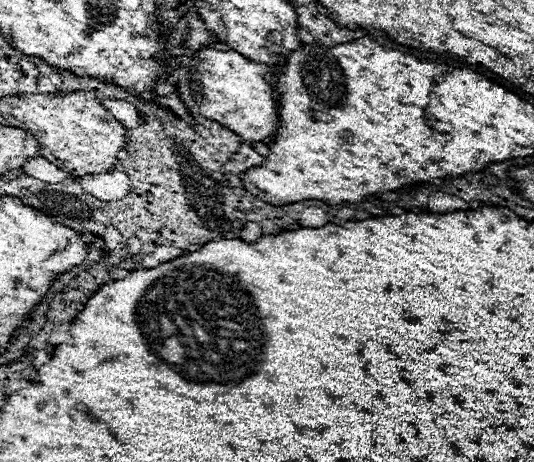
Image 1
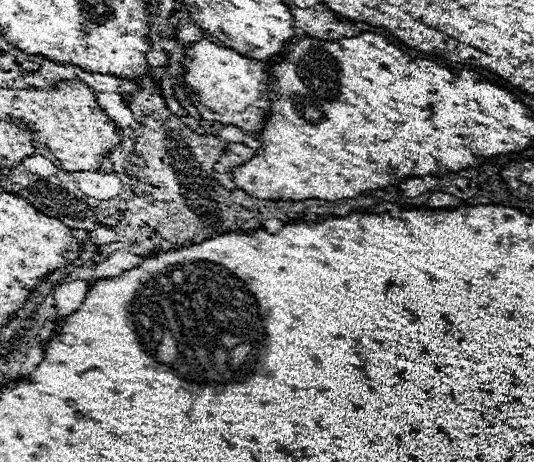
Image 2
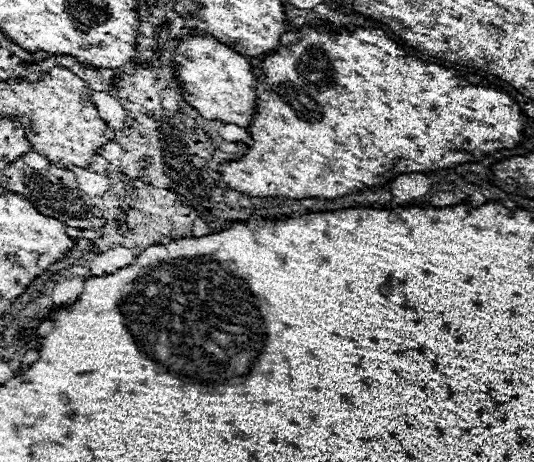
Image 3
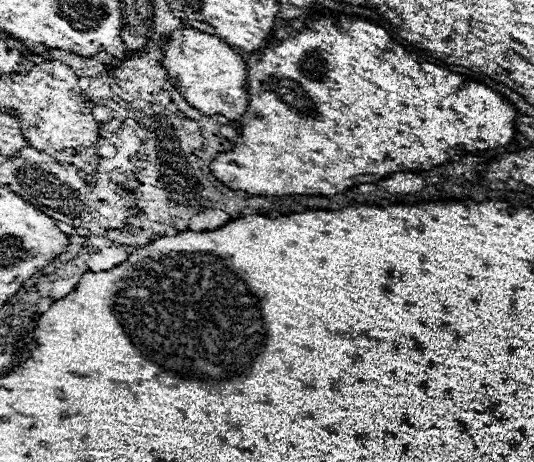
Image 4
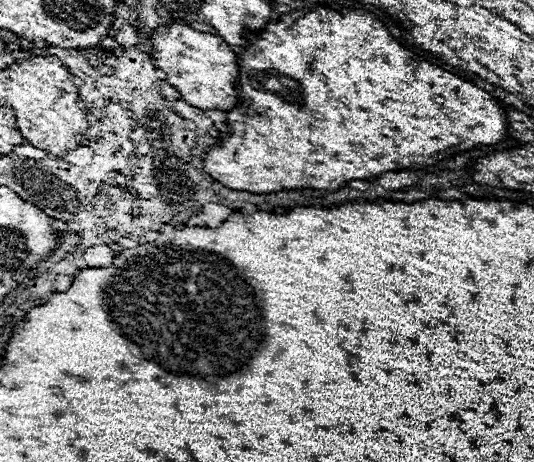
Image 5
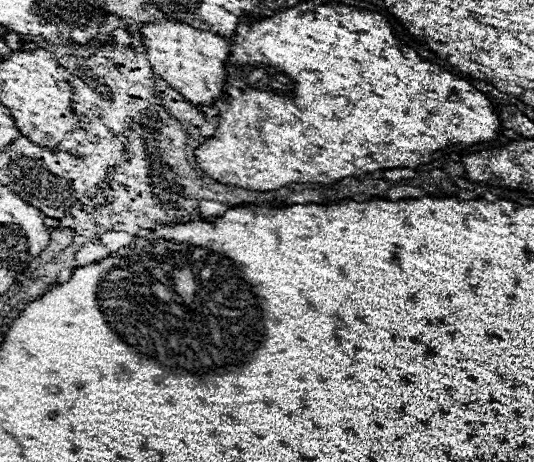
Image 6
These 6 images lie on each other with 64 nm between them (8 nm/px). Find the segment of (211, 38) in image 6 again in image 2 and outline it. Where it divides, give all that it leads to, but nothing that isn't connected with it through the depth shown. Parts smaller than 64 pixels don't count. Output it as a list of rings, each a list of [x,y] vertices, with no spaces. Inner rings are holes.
[[[206,38],[194,42],[184,54],[184,84],[188,100],[198,108],[204,120],[216,120],[222,124],[234,124],[250,134],[262,130],[264,112],[268,110],[266,96],[266,64],[250,60],[236,50],[222,48]]]

